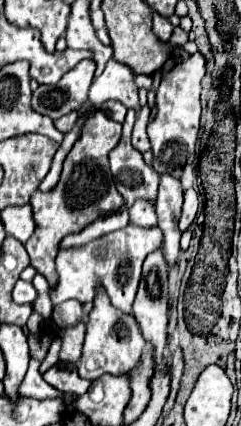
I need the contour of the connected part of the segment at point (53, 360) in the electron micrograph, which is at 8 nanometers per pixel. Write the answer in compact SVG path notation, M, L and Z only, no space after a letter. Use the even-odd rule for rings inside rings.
M57 337L52 342L48 353L40 366L40 373L44 374L50 367L59 362L59 351L61 349L61 339Z

